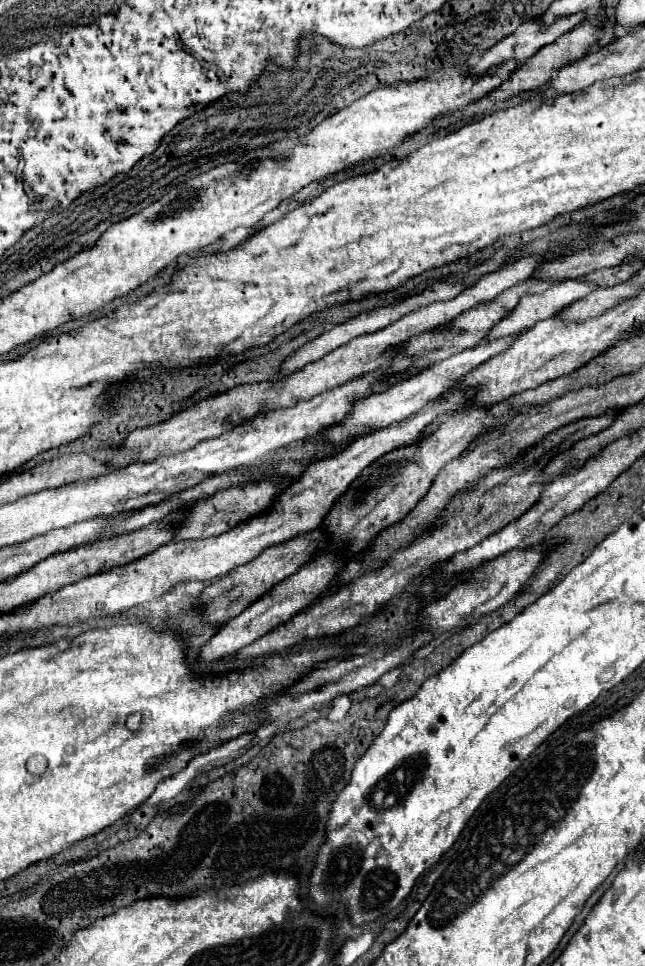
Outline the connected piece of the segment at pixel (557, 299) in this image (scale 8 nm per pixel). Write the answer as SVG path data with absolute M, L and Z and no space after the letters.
M565 280L539 296L523 296L519 306L505 320L501 320L497 328L491 328L491 332L487 334L487 340L523 332L535 326L537 322L555 316L559 308L569 306L571 302L587 296L587 292L591 290L595 290L591 288L591 284L579 284L579 280Z

